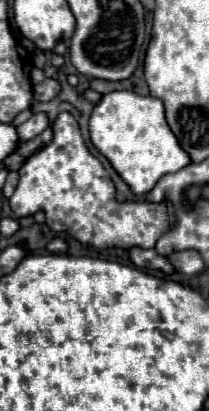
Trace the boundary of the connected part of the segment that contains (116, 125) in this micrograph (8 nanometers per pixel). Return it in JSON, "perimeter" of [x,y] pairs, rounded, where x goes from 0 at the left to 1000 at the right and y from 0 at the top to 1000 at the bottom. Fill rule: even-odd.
{"perimeter":[[[536,221],[488,231],[431,280],[431,343],[651,474],[708,470],[775,426],[833,421],[909,397],[900,372],[861,358],[794,299],[785,251],[641,221]]]}

